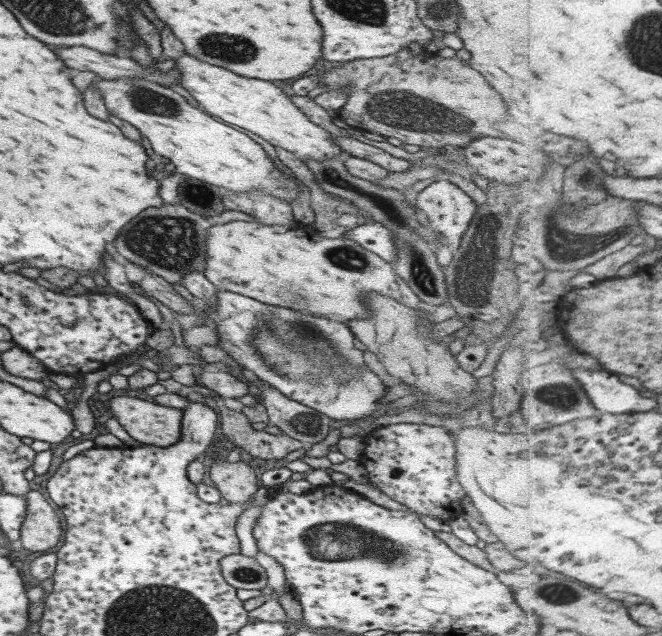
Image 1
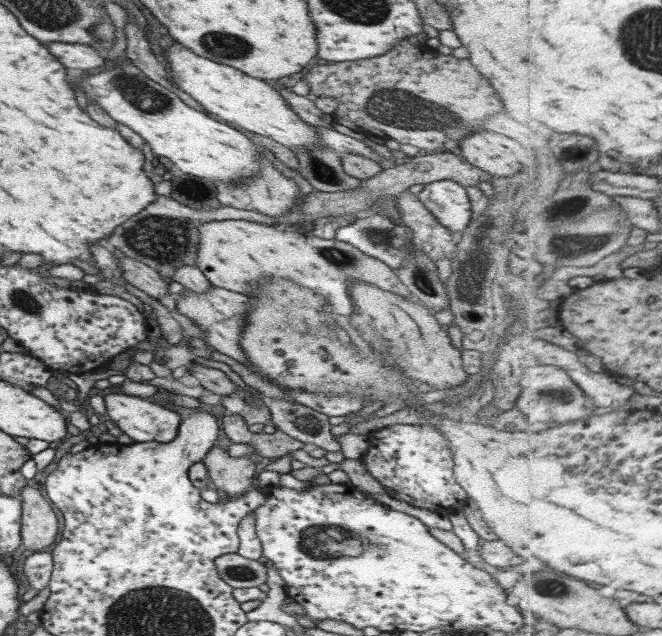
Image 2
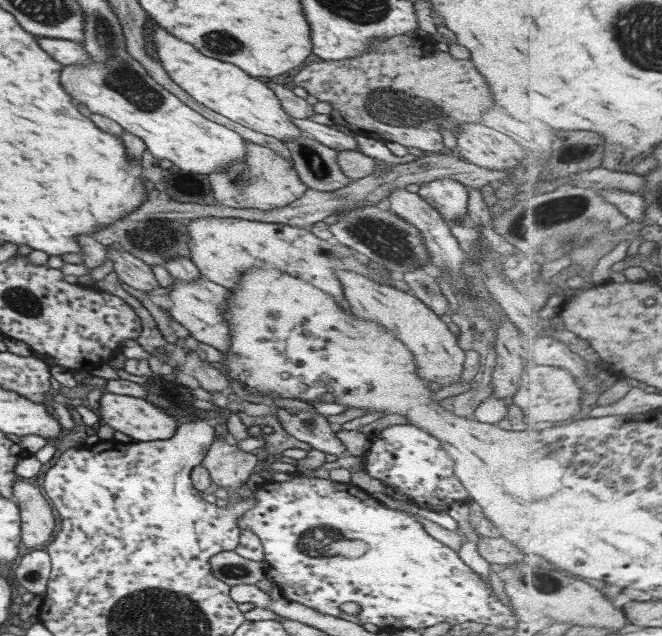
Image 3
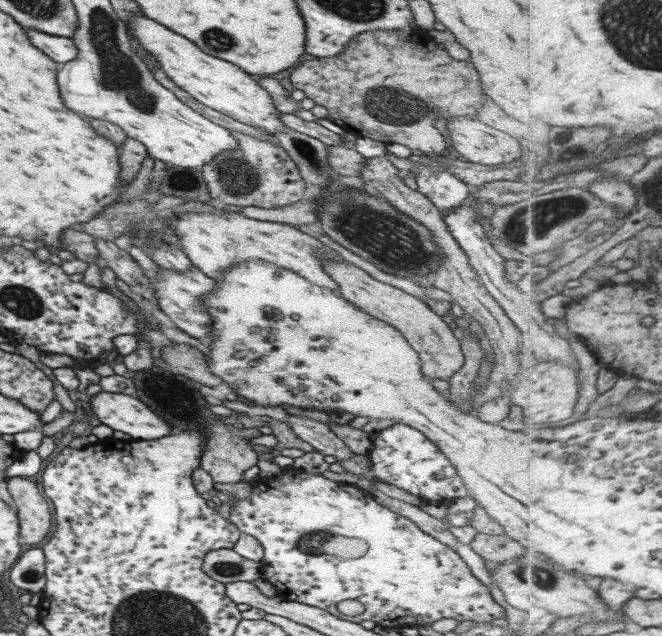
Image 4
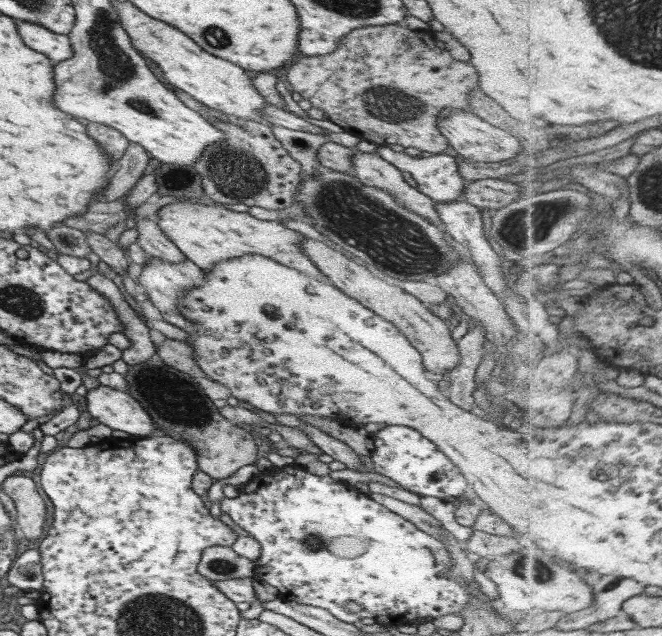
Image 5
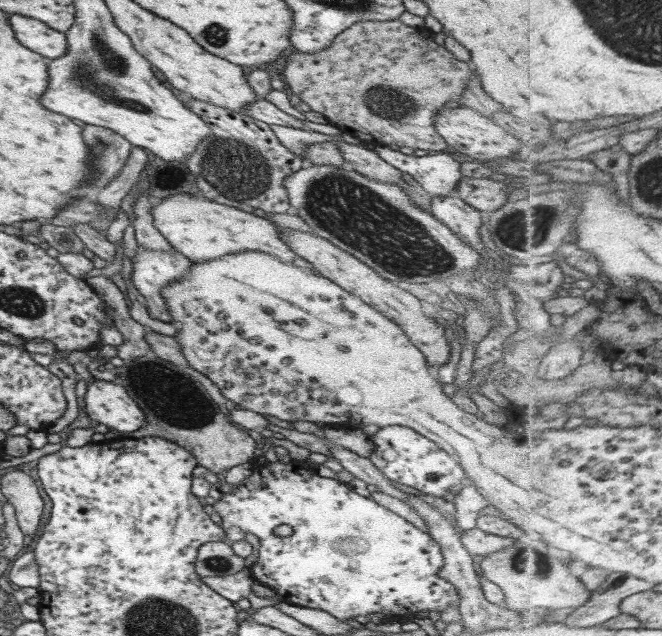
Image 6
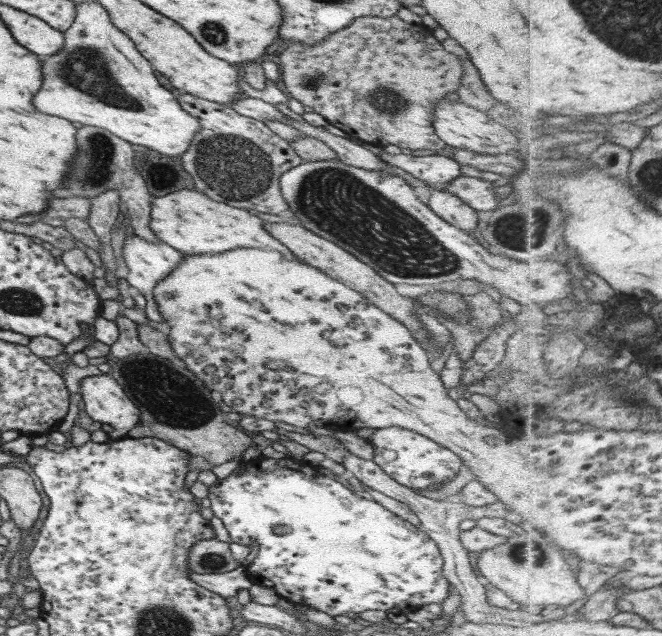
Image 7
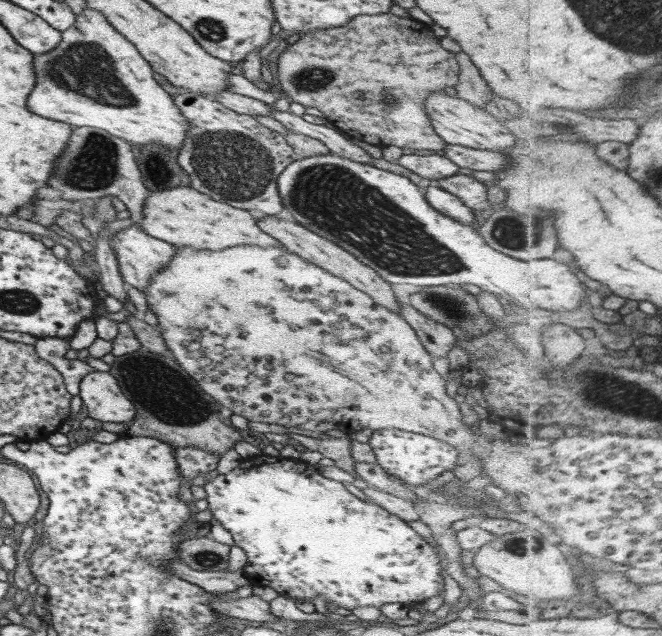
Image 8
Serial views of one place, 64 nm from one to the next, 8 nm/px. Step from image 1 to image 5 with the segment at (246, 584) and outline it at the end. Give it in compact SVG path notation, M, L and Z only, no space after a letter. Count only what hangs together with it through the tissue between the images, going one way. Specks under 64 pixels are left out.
M213 545L201 551L196 569L207 580L253 577L254 561L239 556L231 547Z

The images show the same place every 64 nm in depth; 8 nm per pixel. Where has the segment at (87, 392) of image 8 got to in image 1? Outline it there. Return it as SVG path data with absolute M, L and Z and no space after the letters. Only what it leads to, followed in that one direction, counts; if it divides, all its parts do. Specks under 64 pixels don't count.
M119 392L110 395L108 406L110 416L121 425L121 428L134 441L151 445L157 449L163 449L173 446L173 444L177 444L181 440L181 409L159 406L130 396L119 396Z

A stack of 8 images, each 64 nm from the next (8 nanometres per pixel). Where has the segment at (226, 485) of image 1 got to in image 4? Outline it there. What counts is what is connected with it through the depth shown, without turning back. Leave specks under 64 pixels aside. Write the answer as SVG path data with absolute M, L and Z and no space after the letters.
M151 364L142 371L128 372L127 376L135 387L135 398L149 406L157 417L161 417L172 432L194 428L200 428L204 432L207 438L203 444L198 468L208 472L213 482L238 482L242 479L243 471L255 466L257 458L249 445L249 436L241 428L235 429L219 416L215 416L207 408L207 402L198 394L198 390L193 388L193 384L184 375L176 374L169 366L158 367Z

